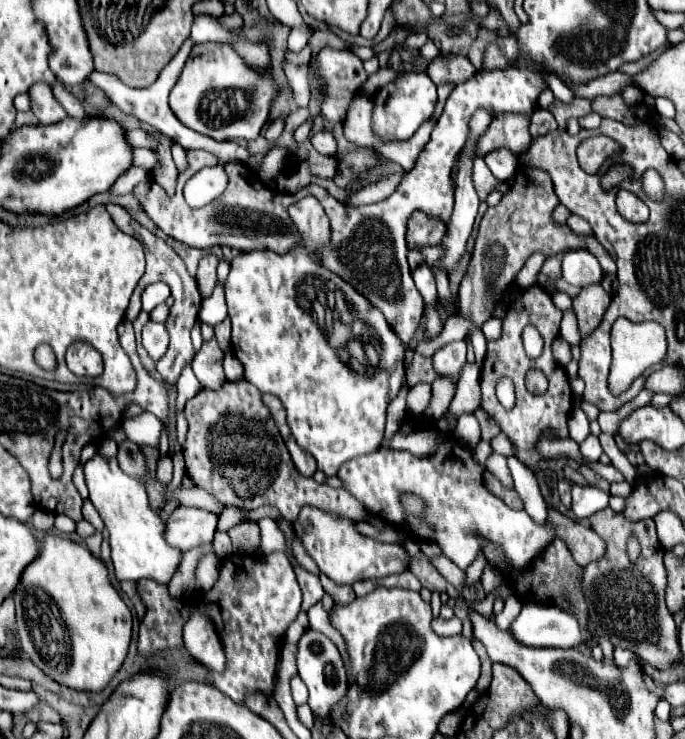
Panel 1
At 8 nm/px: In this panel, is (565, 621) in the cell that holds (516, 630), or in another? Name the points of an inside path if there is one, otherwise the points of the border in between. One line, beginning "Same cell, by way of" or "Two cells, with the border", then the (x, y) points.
Same cell, by way of (561, 619)

